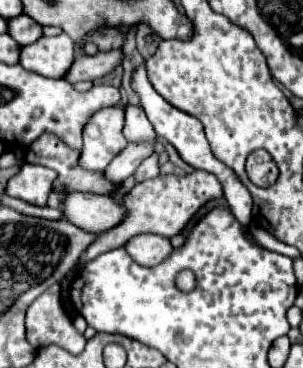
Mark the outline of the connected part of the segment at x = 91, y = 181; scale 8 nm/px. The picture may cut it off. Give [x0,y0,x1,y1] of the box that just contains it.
[25,136,113,194]

